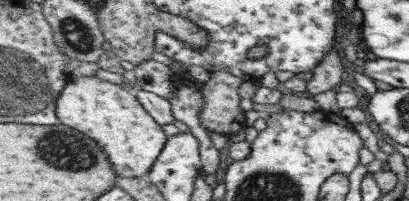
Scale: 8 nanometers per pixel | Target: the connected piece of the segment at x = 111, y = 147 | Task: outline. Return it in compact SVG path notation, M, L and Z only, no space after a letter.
M95 75L72 78L65 86L58 100L58 120L98 141L117 176L129 179L146 176L169 141L162 124L146 111L136 93Z

